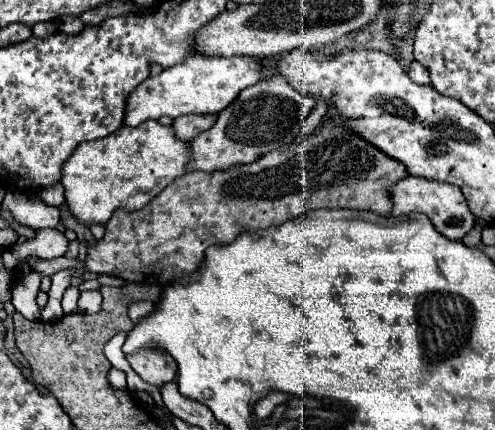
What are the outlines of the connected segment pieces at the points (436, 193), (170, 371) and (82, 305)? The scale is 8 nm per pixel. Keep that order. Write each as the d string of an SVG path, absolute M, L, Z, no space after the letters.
M407 176L399 180L399 184L393 184L391 194L393 194L393 212L391 212L393 216L421 212L431 220L435 230L439 230L449 240L463 240L475 226L475 216L471 214L459 188L455 188L453 184L439 184L417 176Z
M143 350L127 356L127 362L147 384L153 384L157 388L175 380L175 362L167 354Z
M89 290L89 292L81 292L81 298L79 298L79 312L87 312L87 314L93 314L93 312L99 312L99 306L101 306L101 294L97 290Z

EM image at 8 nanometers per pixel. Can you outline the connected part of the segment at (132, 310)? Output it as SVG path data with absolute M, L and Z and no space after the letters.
M131 302L131 304L127 304L127 314L133 322L139 322L151 310L153 310L153 302Z

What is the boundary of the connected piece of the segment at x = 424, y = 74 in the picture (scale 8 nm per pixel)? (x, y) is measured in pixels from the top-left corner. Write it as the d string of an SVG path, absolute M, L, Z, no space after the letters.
M411 62L409 70L407 70L407 76L409 76L413 82L417 82L417 84L431 84L431 82L429 82L429 72L427 72L427 68L421 66L419 62Z

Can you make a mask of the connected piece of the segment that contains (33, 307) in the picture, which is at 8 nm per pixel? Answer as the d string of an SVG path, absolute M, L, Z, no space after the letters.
M27 270L19 276L13 288L13 306L29 320L39 318L39 306L35 302L35 296L39 292L39 282L41 282L41 274L35 270Z

